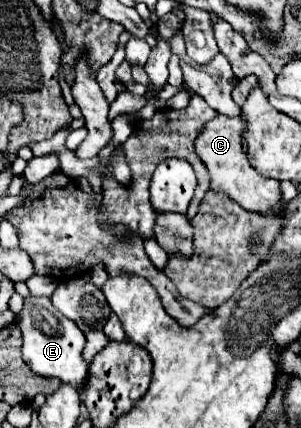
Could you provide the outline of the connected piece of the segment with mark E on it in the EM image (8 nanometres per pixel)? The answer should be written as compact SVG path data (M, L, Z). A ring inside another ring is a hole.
M25 297L23 309L19 313L19 327L23 335L23 359L25 363L43 377L57 377L63 383L71 383L77 389L85 383L87 377L87 363L83 361L83 347L85 347L85 335L81 329L69 321L67 317L61 317L57 309L53 309L51 299L47 297Z

